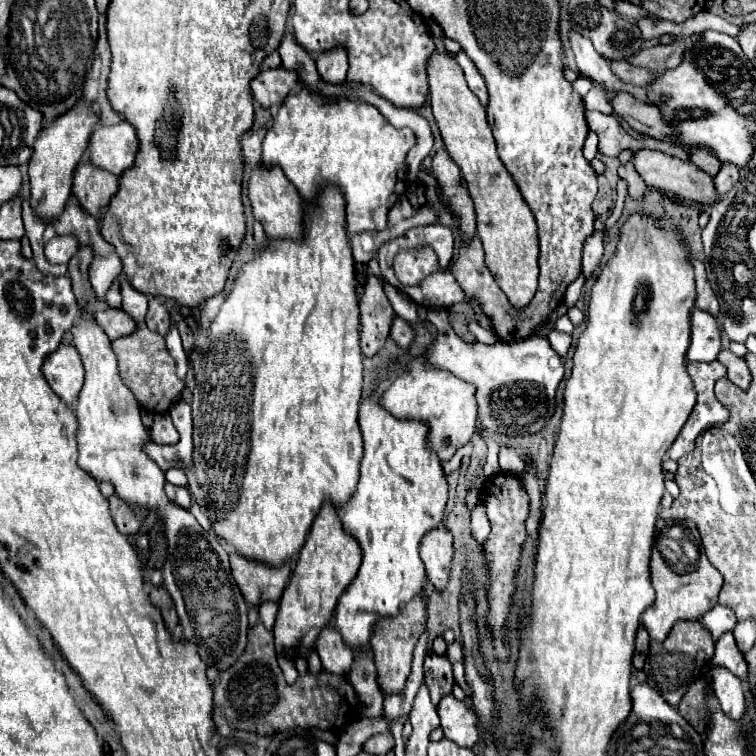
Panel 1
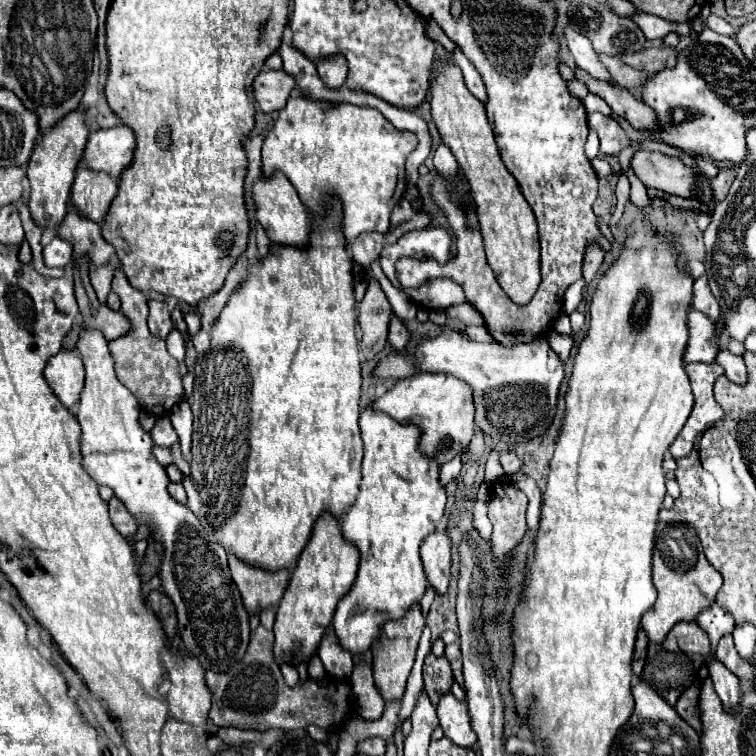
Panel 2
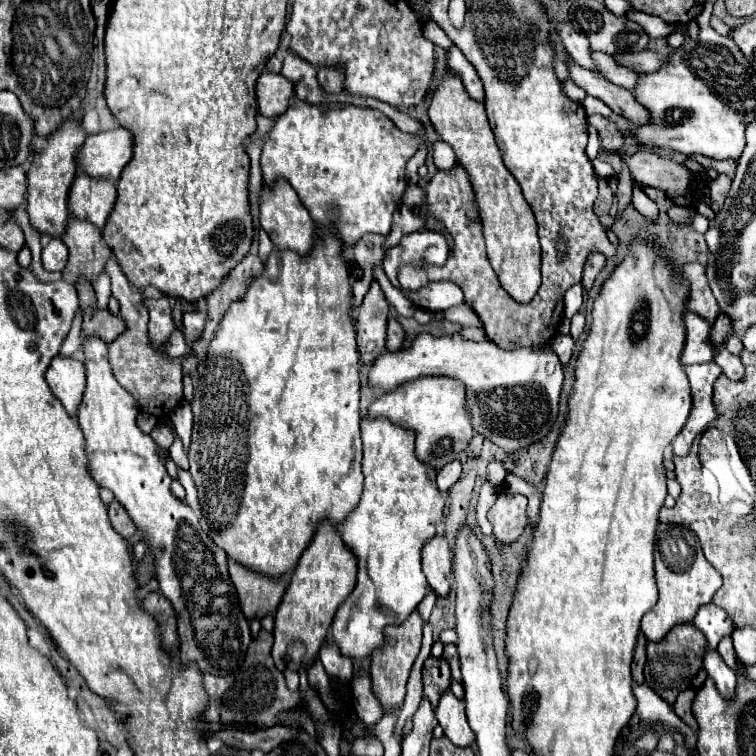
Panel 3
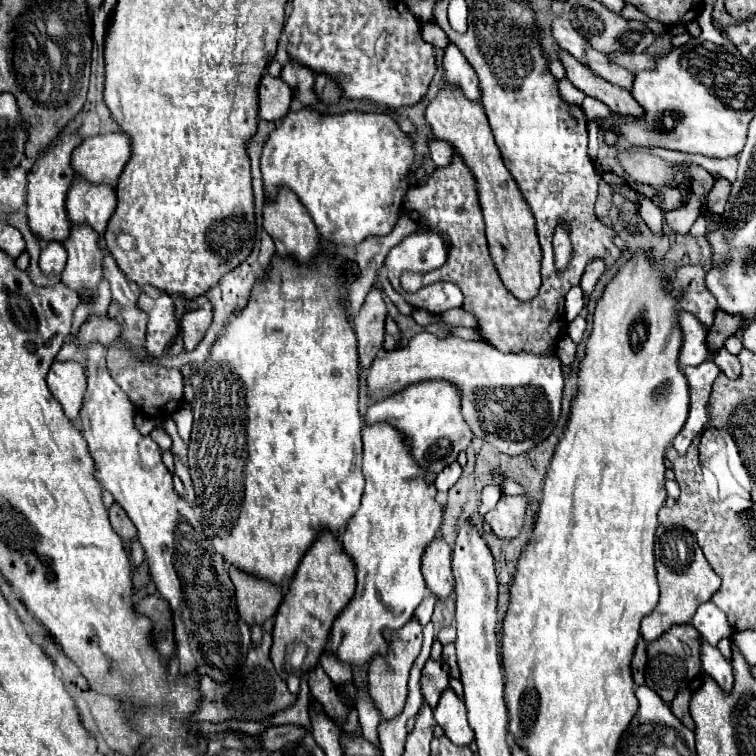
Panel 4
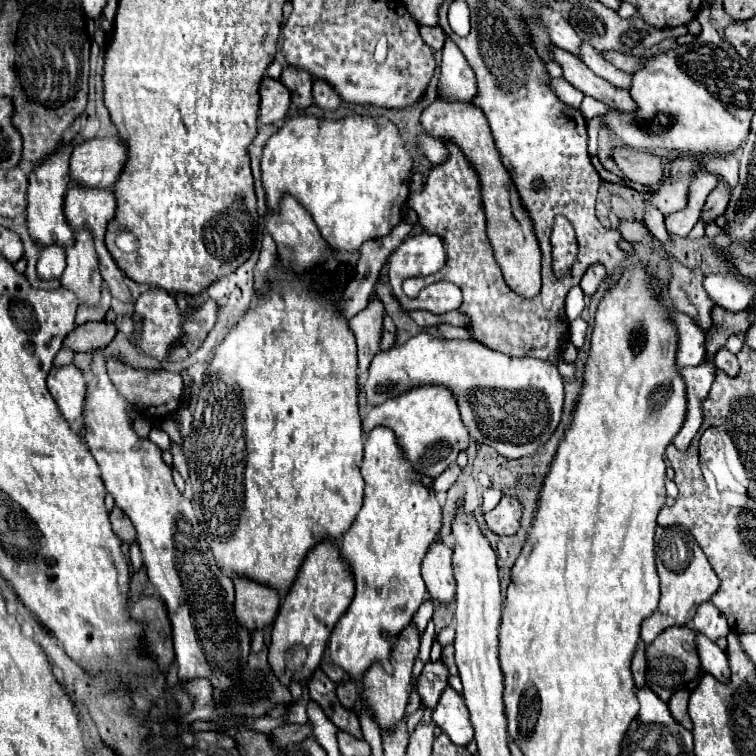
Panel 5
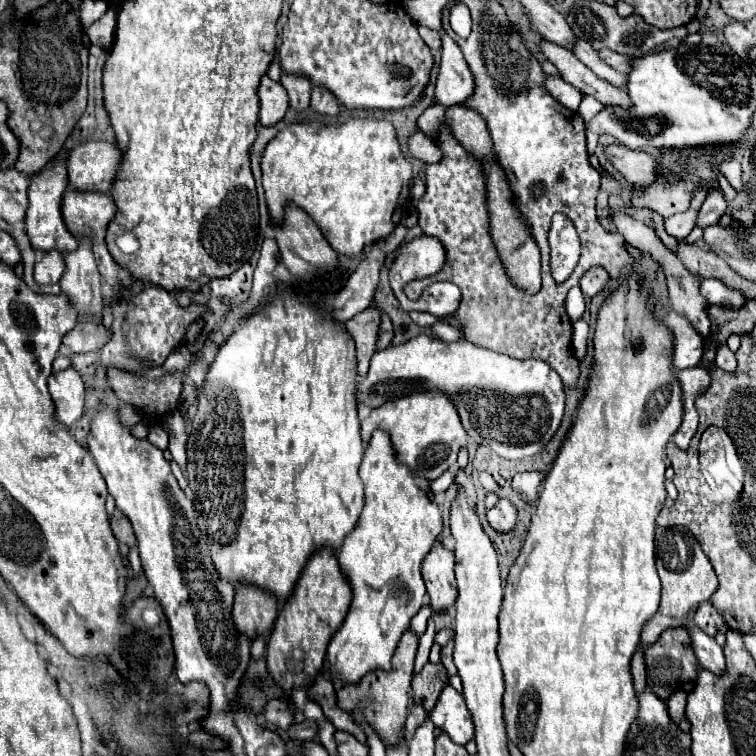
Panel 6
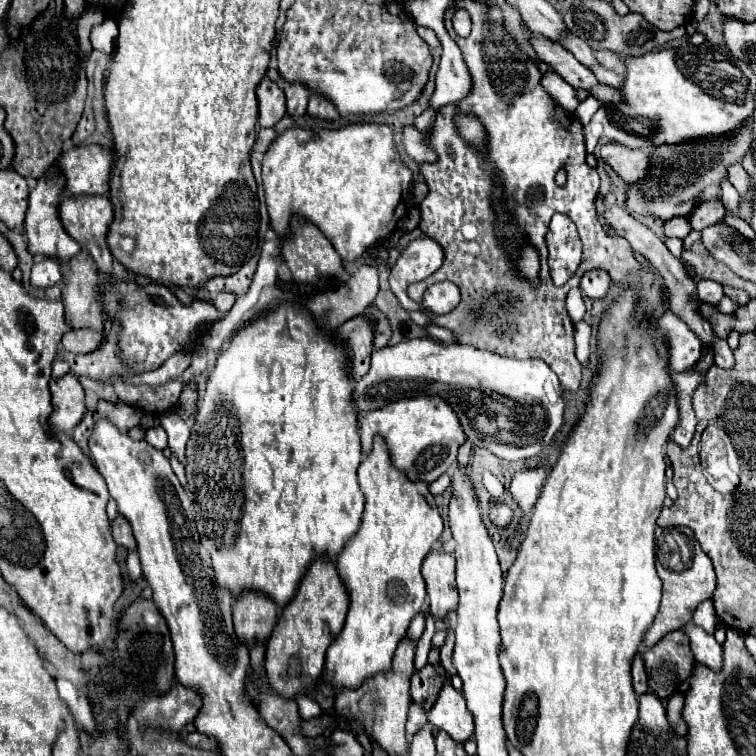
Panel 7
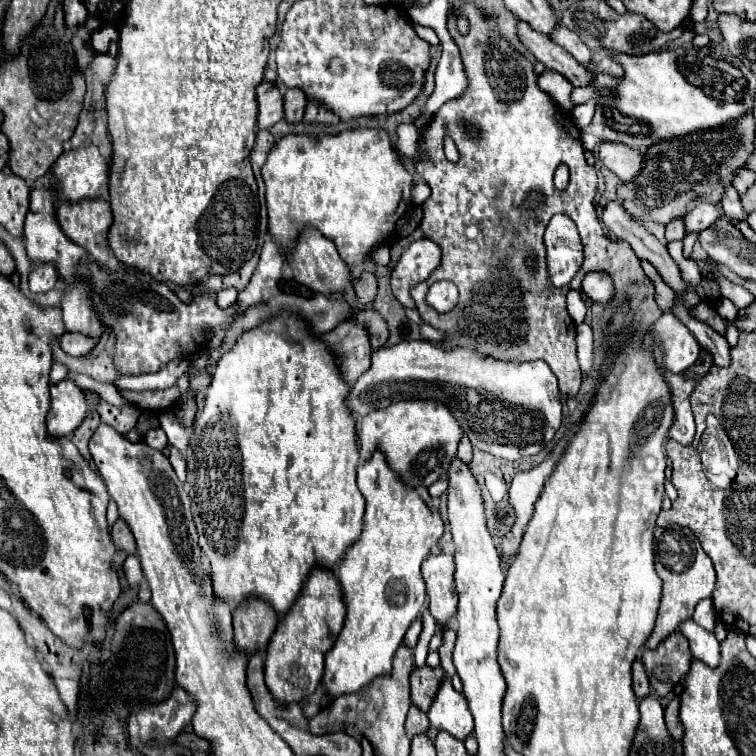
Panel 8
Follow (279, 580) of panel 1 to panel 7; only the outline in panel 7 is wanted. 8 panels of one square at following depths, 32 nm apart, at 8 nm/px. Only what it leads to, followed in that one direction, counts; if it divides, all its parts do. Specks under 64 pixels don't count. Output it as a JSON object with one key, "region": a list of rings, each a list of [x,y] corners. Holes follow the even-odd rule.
{"region":[[[244,592],[234,604],[234,632],[242,644],[266,644],[278,620],[272,600],[256,592]]]}

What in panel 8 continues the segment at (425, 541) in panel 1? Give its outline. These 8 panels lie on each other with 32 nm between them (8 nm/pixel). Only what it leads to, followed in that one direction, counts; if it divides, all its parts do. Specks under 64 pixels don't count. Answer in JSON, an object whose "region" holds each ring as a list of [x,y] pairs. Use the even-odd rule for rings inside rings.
{"region":[[[430,554],[422,564],[422,578],[426,582],[428,608],[440,626],[446,626],[456,614],[454,590],[454,558],[450,554]]]}

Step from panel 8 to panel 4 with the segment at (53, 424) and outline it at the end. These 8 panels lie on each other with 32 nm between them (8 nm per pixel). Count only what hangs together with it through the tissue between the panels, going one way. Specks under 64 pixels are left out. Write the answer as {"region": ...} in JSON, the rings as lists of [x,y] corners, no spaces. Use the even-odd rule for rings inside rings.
{"region":[[[54,362],[48,372],[48,388],[52,396],[60,402],[68,420],[80,416],[84,392],[86,392],[86,374],[78,362]]]}

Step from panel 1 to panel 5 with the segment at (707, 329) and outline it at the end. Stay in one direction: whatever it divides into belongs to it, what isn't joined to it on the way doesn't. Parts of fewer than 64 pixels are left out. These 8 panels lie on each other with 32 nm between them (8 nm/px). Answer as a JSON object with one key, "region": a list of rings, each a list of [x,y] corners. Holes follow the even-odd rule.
{"region":[[[672,312],[670,320],[678,332],[678,352],[676,352],[676,366],[696,366],[706,358],[704,348],[704,332],[692,322],[690,316],[682,312]]]}

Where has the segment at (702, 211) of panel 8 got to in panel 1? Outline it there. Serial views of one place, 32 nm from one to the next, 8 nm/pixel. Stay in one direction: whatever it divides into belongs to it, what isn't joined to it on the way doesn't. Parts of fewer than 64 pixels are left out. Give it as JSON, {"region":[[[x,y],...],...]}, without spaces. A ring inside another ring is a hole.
{"region":[[[722,164],[718,176],[714,178],[714,186],[716,186],[716,192],[718,192],[718,198],[722,198],[730,188],[732,184],[738,180],[738,166],[734,164]]]}

